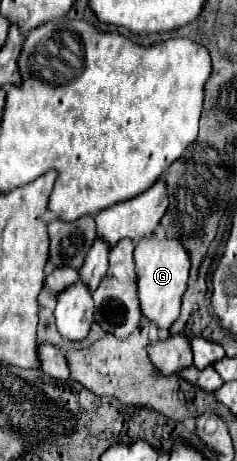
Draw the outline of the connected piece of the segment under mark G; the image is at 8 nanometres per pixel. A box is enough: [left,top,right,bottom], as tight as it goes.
[135,235,191,329]

